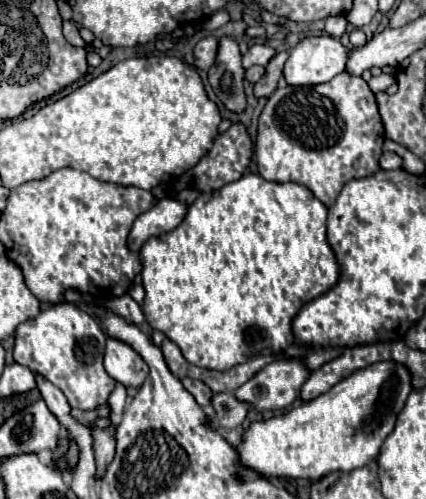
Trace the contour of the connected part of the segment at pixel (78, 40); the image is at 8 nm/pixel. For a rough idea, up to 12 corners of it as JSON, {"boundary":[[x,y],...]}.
{"boundary":[[64,21],[64,37],[74,47],[86,47],[74,21]]}

